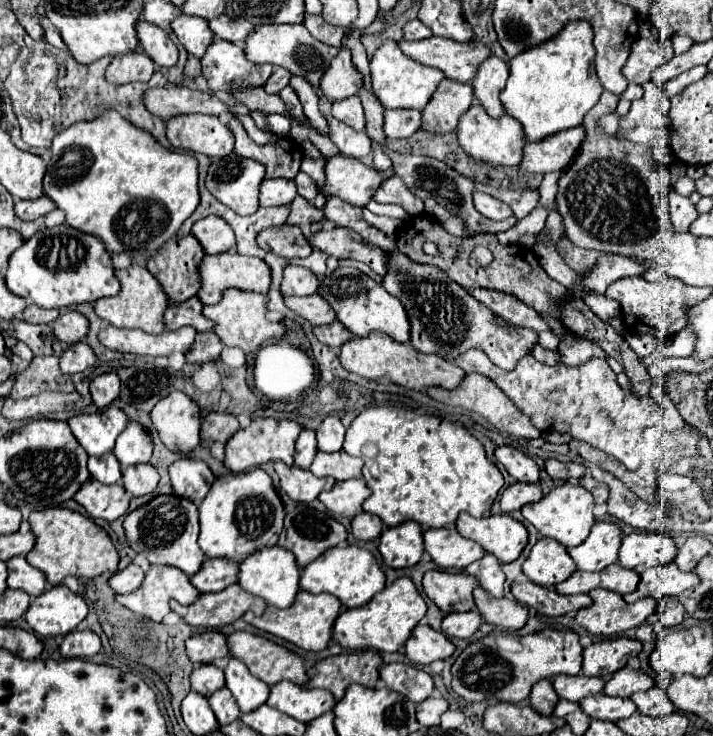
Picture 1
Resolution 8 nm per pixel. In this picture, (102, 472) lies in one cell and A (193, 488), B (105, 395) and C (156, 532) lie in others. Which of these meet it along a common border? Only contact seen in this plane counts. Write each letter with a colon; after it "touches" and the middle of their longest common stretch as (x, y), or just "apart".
A: apart
B: apart
C: apart

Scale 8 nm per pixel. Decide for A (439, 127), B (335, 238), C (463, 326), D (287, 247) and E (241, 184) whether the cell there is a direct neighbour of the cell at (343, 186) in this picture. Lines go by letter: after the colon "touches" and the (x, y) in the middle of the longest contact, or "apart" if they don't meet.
A: apart
B: apart
C: touches (344, 201)
D: apart
E: apart

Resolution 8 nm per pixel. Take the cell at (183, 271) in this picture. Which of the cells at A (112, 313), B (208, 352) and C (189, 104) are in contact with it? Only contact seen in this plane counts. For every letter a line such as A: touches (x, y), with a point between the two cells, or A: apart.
A: touches (158, 282)
B: apart
C: apart

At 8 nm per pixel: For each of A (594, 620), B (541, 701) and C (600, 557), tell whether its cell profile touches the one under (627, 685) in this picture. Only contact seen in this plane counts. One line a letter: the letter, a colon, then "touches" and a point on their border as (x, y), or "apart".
A: apart
B: apart
C: apart

